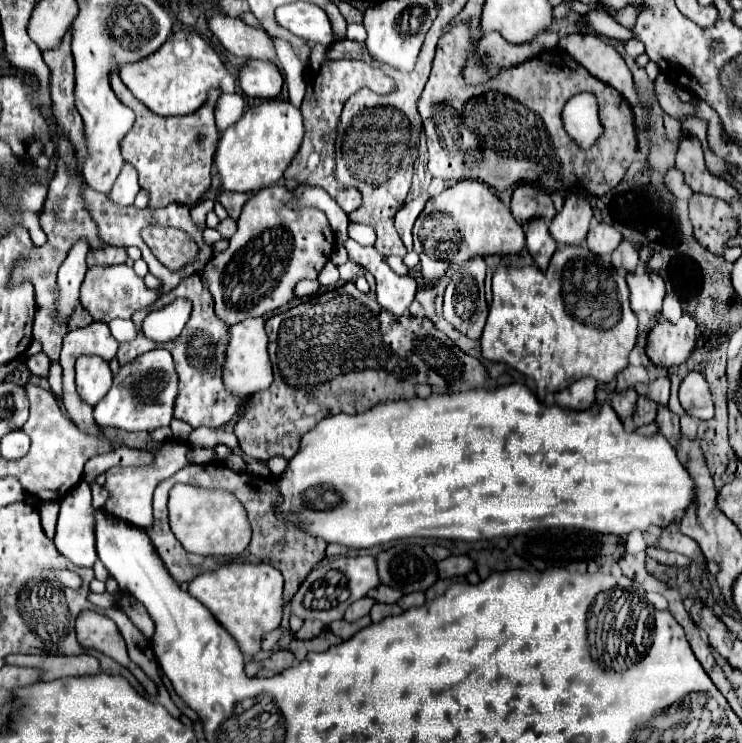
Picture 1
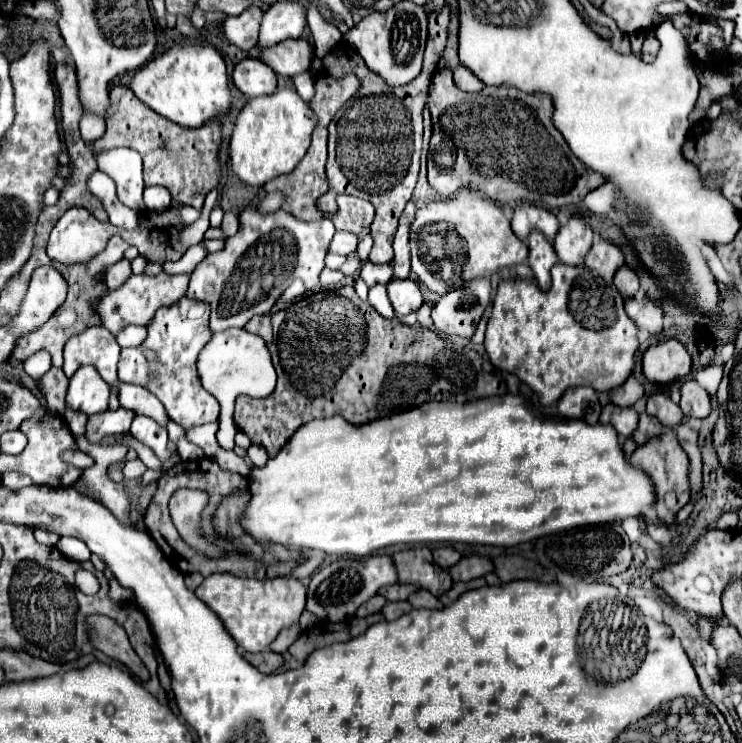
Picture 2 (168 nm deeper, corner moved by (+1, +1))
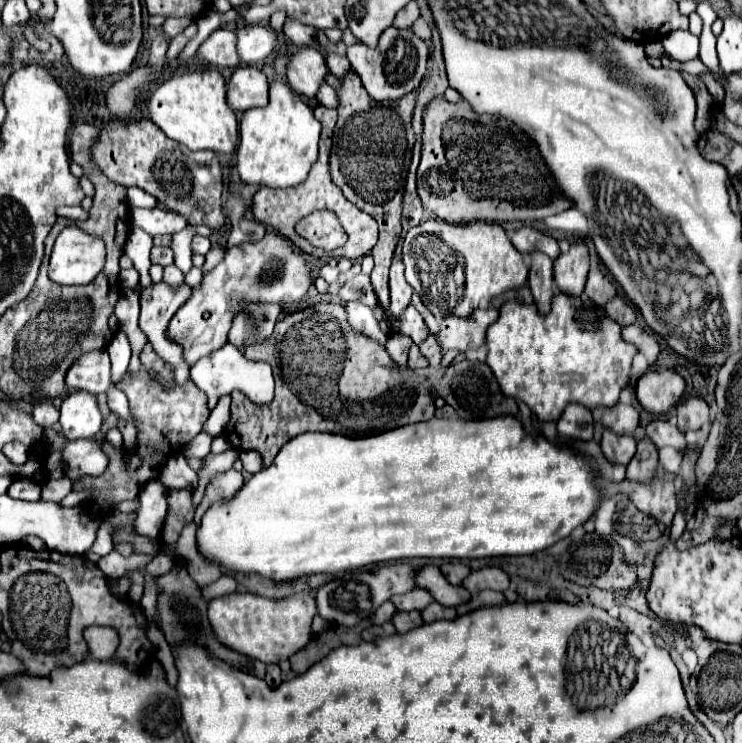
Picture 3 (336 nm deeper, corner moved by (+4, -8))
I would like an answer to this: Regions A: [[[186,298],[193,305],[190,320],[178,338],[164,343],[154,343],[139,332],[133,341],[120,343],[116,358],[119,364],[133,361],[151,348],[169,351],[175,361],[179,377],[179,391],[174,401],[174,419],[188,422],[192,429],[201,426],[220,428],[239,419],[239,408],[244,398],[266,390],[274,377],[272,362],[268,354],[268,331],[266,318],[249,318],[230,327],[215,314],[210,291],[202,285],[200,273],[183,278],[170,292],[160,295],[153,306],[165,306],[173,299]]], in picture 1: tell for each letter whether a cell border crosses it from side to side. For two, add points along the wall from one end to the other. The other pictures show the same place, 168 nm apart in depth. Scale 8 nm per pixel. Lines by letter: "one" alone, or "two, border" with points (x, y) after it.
A: two, border (230, 327), (222, 366), (223, 383), (231, 391), (244, 397)

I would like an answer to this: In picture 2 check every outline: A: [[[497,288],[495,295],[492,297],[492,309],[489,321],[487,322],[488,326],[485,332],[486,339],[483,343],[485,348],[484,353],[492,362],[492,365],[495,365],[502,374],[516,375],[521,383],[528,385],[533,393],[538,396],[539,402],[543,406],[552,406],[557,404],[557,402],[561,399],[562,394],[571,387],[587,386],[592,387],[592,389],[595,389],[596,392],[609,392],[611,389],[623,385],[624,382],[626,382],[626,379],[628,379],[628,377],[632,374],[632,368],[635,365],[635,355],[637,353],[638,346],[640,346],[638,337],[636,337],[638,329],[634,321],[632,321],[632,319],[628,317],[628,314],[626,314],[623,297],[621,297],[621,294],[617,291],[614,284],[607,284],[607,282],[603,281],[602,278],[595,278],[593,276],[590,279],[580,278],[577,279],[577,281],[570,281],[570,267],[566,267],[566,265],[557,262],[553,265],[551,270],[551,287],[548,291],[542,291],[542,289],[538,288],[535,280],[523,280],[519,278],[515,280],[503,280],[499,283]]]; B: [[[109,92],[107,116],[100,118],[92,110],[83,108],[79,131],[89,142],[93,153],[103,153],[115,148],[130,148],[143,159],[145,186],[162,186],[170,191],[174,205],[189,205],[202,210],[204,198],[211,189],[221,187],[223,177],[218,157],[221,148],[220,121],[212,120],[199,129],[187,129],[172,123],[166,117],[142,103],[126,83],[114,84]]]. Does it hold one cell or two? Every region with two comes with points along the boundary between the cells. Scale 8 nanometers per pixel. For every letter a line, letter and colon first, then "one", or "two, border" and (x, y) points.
A: one
B: two, border (105, 118), (103, 135), (89, 142)

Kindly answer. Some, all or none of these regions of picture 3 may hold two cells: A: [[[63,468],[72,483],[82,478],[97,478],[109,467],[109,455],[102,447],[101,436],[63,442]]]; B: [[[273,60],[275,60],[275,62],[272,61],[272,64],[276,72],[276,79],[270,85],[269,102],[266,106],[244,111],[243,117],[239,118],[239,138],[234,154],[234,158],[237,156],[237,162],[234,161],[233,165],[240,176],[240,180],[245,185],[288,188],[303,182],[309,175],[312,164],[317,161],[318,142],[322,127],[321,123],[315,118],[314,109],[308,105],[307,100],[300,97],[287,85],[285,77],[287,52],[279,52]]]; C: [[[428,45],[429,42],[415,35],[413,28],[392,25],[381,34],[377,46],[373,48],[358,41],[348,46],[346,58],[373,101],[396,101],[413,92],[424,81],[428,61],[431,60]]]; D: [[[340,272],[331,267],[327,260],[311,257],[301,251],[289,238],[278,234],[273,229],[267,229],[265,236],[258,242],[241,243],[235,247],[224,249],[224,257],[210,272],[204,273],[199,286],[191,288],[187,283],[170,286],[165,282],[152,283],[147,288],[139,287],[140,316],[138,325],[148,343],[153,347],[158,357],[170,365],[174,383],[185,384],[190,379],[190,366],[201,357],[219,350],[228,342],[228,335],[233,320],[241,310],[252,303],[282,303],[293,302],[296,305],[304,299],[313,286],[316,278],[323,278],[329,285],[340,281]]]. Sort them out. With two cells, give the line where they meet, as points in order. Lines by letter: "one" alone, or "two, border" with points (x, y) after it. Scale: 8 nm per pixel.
A: one
B: one
C: one
D: two, border (192, 288), (189, 297), (169, 320), (166, 333), (182, 347), (183, 357), (189, 366)

